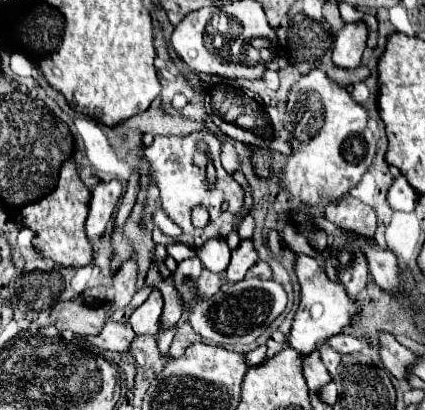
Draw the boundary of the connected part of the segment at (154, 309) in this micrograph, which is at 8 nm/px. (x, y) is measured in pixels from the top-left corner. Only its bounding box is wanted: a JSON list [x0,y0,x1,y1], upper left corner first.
[128,288,164,334]

